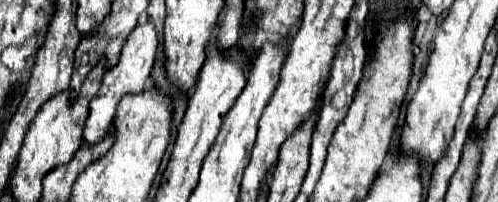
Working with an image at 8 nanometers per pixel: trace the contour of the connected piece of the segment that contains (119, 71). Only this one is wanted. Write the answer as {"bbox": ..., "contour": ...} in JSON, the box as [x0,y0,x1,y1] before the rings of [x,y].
{"bbox":[83,23,157,145],"contour":[[[145,23],[141,27],[135,27],[133,33],[129,35],[127,43],[123,45],[119,63],[103,75],[101,89],[99,89],[97,97],[91,99],[89,117],[87,117],[87,123],[85,123],[85,129],[83,129],[83,143],[87,143],[87,145],[99,143],[111,127],[111,121],[113,121],[113,115],[115,115],[119,101],[125,95],[135,95],[135,93],[141,93],[145,89],[145,83],[151,75],[151,67],[153,67],[153,61],[155,61],[155,53],[157,53],[157,33],[153,29],[153,23]]]}

